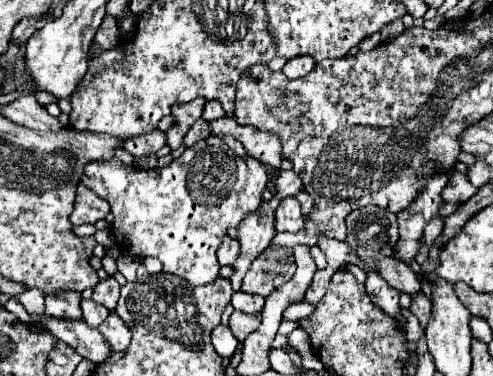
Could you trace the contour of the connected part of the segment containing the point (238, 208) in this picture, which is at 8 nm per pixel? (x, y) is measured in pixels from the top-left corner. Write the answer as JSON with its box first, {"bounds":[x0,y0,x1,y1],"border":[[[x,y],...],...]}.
{"bounds":[81,136,269,286],"border":[[[209,136],[203,142],[189,146],[165,168],[137,170],[125,166],[117,158],[111,158],[105,162],[87,162],[81,178],[83,184],[87,184],[97,196],[111,204],[111,212],[115,216],[111,228],[121,252],[133,258],[159,258],[163,264],[163,272],[175,274],[193,286],[203,286],[217,280],[217,272],[221,266],[215,252],[225,236],[225,230],[229,226],[237,226],[243,218],[259,208],[259,204],[263,202],[261,192],[265,190],[267,180],[269,176],[265,164],[251,156],[239,158],[219,136]]]}

